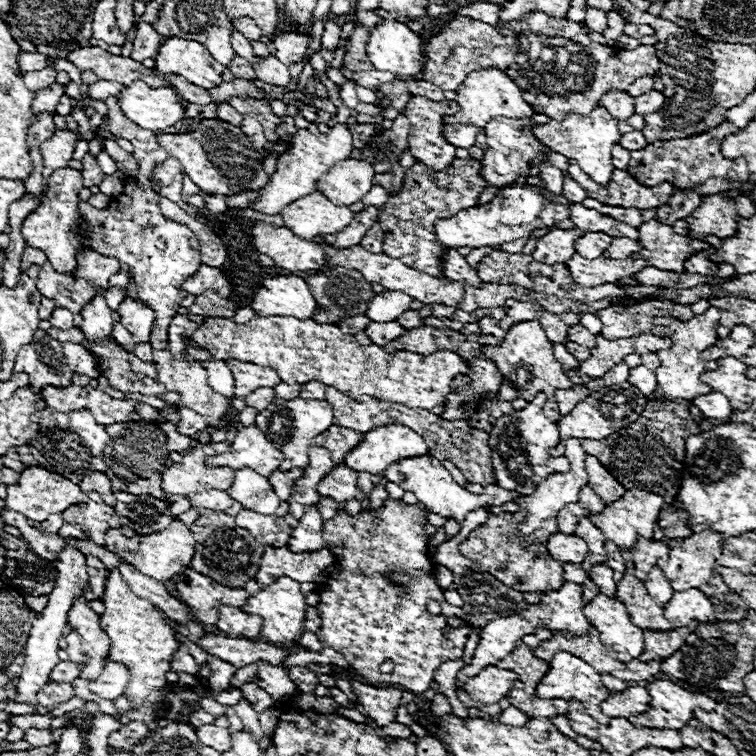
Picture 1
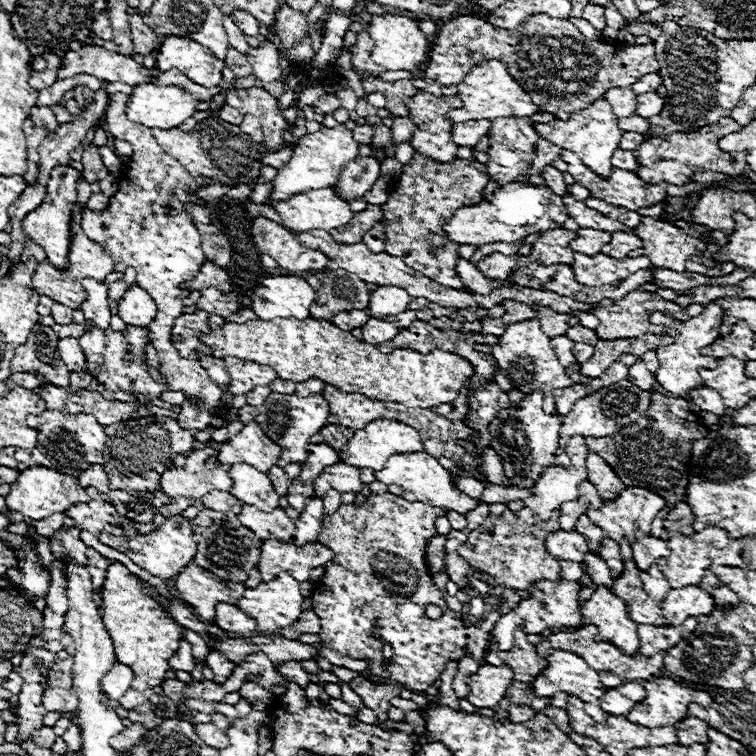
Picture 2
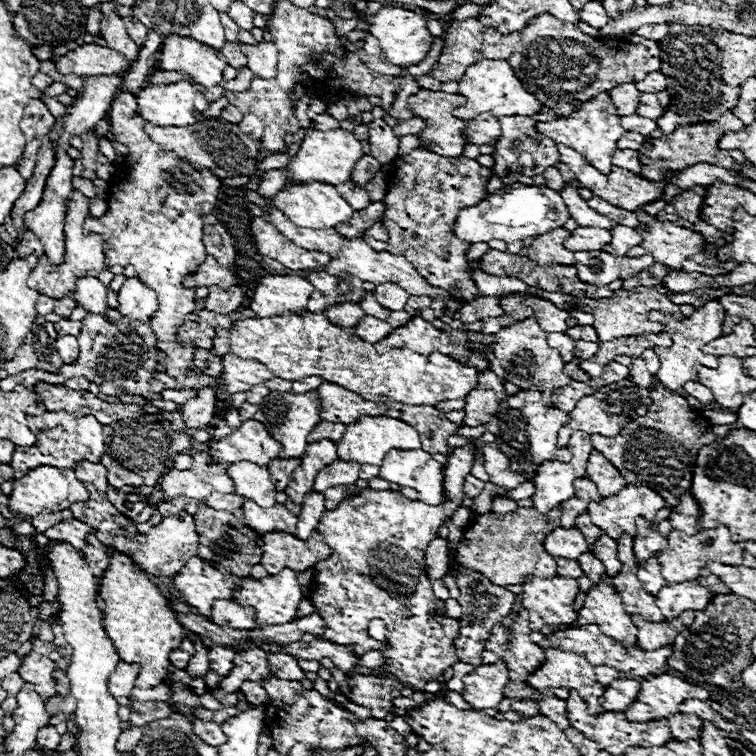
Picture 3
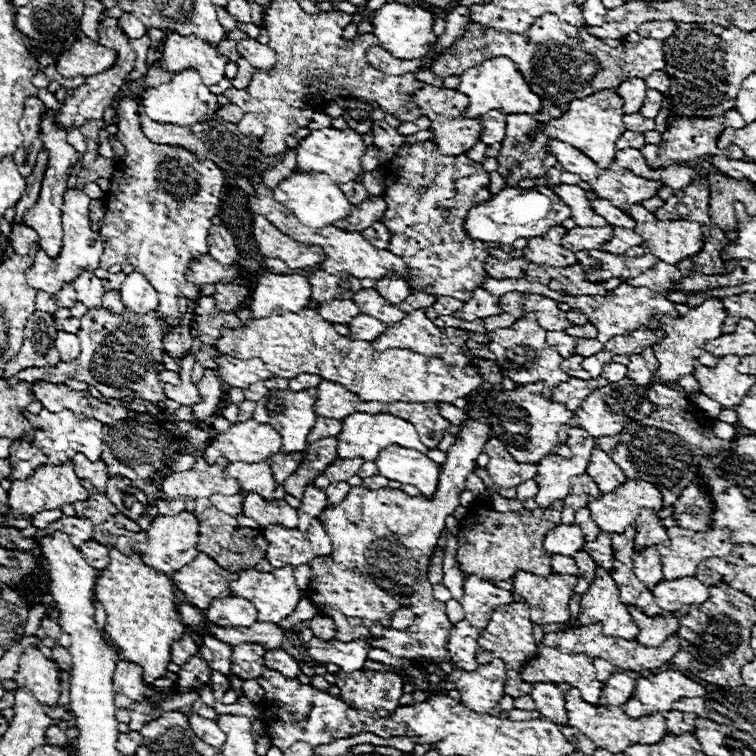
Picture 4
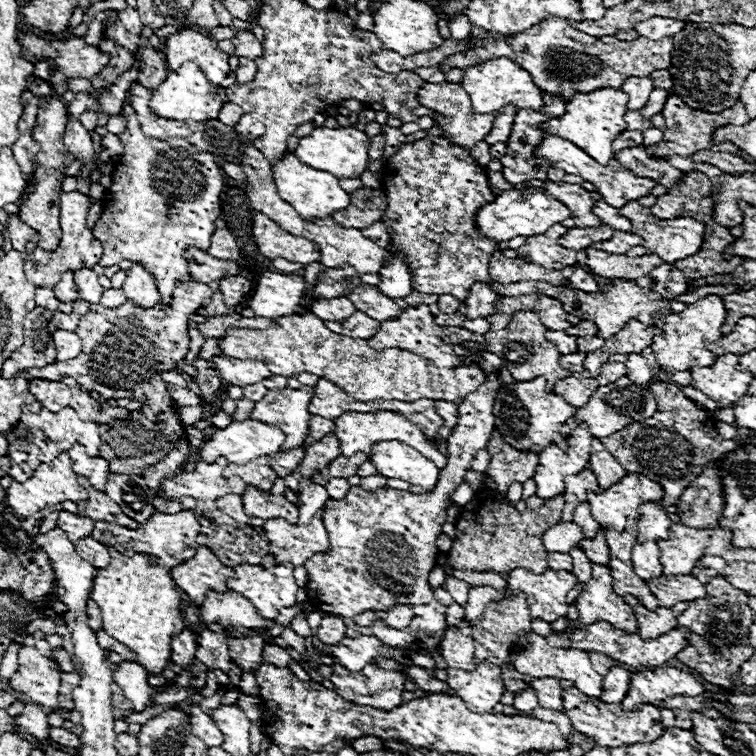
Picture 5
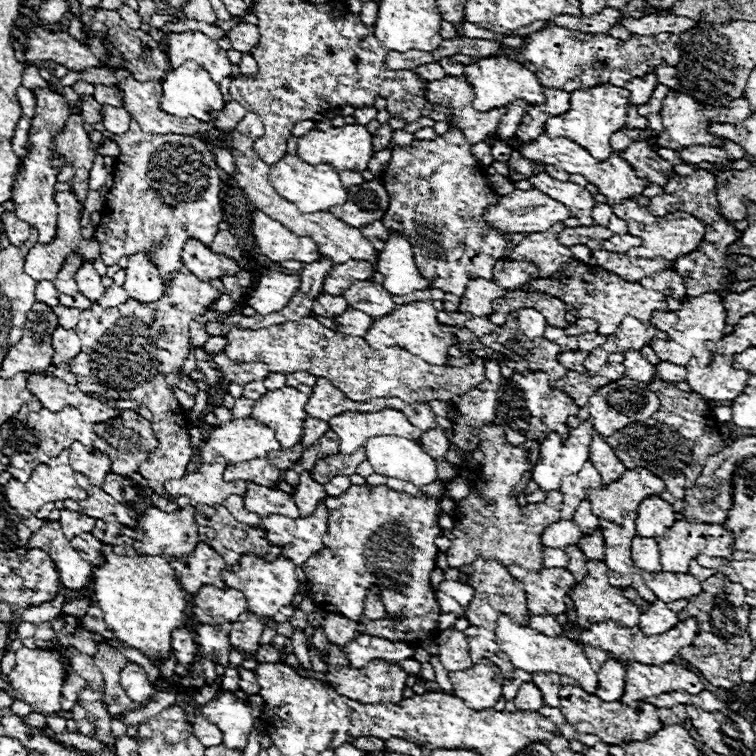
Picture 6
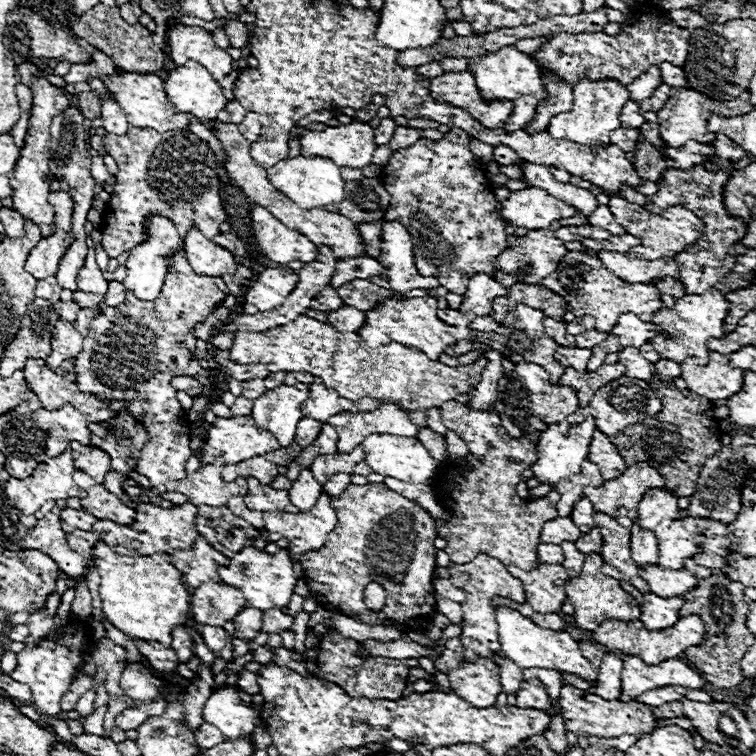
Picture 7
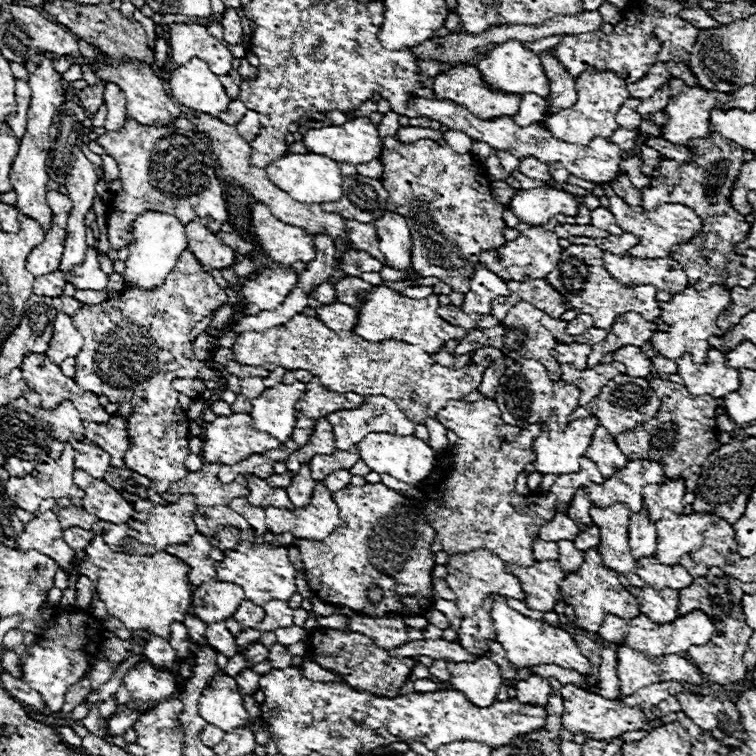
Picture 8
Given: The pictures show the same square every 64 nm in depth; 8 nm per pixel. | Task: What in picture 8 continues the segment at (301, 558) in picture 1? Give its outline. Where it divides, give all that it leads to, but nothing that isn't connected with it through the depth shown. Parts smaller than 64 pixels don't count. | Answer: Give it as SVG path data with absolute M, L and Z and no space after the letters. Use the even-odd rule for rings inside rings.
M324 482L316 484L316 492L308 508L292 512L282 508L266 508L266 526L272 534L292 532L300 540L324 540L336 526L340 526L338 508Z

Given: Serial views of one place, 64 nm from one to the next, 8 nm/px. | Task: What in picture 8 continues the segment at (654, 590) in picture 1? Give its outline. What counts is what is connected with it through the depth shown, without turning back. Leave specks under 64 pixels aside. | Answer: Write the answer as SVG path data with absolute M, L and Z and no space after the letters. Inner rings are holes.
M642 508L638 514L630 516L630 552L636 560L656 554L656 528L648 522L648 512Z

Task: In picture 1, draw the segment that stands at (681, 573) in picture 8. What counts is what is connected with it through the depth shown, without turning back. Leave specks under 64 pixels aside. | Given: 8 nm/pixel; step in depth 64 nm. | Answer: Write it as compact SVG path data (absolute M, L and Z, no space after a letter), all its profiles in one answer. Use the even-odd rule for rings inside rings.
M696 588L688 590L688 592L676 592L676 596L670 600L670 604L666 604L664 616L676 628L688 626L692 620L698 620L698 622L714 622L716 620L714 608L712 608L708 596Z

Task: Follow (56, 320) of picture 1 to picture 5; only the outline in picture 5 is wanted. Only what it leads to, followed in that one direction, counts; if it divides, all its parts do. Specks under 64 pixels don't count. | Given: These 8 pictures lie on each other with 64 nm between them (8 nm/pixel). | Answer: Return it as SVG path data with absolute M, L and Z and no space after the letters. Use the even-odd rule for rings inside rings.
M66 272L62 276L60 284L54 290L54 296L60 302L74 302L74 300L78 300L78 292L76 292L76 284L74 284L74 274L72 272Z

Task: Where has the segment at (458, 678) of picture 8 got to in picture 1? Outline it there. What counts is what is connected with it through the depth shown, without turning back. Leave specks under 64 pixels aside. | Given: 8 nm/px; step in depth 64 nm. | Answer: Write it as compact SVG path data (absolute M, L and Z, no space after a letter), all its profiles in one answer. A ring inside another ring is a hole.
M492 666L492 668L484 668L480 676L472 676L472 680L466 680L464 690L476 702L496 704L500 698L504 698L514 688L516 680L518 676L512 670Z

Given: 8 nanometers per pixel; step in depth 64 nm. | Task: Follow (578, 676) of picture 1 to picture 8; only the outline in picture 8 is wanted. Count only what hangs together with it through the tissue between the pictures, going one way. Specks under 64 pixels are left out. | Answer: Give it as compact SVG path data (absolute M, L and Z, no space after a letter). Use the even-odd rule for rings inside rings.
M492 594L494 598L494 606L492 606L492 620L496 624L496 632L498 632L498 642L502 644L502 648L506 650L510 662L514 662L518 668L528 668L528 666L540 666L540 664L556 664L560 668L566 670L576 670L578 674L590 676L590 662L588 658L584 658L576 646L576 642L572 640L572 636L568 632L564 632L562 628L552 628L548 624L542 624L540 620L528 618L516 610L512 610L502 596Z

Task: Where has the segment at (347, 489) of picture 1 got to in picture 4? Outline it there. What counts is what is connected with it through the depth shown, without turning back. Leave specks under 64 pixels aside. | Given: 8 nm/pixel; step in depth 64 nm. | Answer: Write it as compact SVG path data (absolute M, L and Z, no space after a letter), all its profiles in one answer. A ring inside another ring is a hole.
M336 458L328 468L324 468L314 484L316 488L328 488L332 482L348 482L352 476L358 474L360 466L364 464L364 460L340 460Z

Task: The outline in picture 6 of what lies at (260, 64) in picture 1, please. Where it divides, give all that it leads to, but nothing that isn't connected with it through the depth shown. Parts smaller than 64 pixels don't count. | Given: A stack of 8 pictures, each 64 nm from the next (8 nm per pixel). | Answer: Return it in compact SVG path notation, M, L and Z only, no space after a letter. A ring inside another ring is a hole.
M242 22L228 32L228 38L230 38L234 50L238 50L242 54L252 54L252 50L256 48L256 44L260 40L260 34L258 34L258 28L254 24Z

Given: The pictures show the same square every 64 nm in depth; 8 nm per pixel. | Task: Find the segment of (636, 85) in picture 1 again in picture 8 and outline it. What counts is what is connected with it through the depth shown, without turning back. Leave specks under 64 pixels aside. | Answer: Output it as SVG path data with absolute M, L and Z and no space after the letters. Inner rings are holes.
M666 64L668 72L672 74L672 78L680 78L684 80L688 86L696 86L696 78L692 76L688 64Z

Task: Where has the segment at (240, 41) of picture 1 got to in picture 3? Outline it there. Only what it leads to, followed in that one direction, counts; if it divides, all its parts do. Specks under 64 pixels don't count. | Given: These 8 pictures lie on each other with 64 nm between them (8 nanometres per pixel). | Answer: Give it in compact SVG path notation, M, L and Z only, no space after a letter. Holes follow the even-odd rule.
M220 14L222 16L222 26L224 26L224 32L226 32L226 40L228 42L234 42L234 44L242 44L240 40L238 40L238 26L236 26L236 22L228 16L228 14Z

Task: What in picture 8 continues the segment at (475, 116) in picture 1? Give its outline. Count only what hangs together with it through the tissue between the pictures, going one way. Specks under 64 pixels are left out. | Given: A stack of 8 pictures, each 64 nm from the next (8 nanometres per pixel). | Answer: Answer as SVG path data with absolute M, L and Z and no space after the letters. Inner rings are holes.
M510 40L510 42L504 42L496 48L492 48L490 52L486 54L480 54L476 58L472 58L468 64L476 66L480 70L480 76L482 80L492 86L494 90L500 90L500 92L506 92L506 94L538 94L542 98L546 98L550 94L550 88L548 88L548 80L544 76L544 68L540 64L540 58L536 54L532 54L530 50L526 50L520 42L516 40Z

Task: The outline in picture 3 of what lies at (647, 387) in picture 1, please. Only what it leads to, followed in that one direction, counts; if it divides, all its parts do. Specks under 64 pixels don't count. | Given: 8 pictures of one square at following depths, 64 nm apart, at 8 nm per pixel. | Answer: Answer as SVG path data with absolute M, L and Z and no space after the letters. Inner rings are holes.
M632 358L632 364L630 364L630 376L628 380L632 380L634 384L642 386L642 388L650 388L652 386L652 380L654 380L654 374L650 374L646 370L646 364L642 358Z

